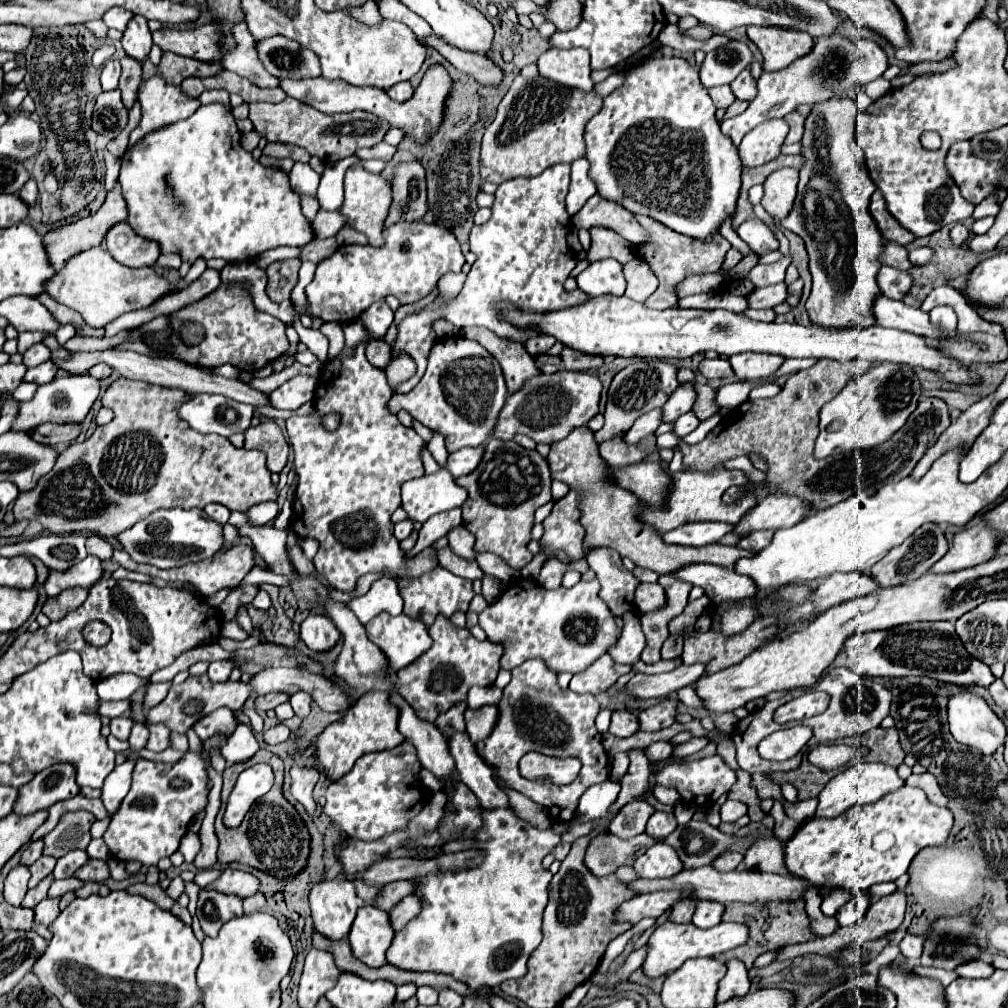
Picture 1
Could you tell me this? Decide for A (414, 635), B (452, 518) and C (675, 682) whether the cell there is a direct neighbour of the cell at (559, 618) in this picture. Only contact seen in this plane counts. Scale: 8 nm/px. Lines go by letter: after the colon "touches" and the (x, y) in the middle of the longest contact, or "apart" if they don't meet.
A: apart
B: apart
C: apart

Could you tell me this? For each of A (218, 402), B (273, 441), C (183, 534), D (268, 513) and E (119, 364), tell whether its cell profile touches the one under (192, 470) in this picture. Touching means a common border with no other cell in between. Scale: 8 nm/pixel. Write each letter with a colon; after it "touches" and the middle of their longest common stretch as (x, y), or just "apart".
A: touches (191, 426)
B: touches (263, 453)
C: touches (156, 511)
D: touches (258, 503)
E: touches (154, 383)

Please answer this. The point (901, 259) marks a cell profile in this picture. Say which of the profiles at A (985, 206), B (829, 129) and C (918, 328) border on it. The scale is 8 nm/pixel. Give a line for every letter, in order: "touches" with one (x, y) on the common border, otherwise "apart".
A: apart
B: touches (883, 252)
C: apart

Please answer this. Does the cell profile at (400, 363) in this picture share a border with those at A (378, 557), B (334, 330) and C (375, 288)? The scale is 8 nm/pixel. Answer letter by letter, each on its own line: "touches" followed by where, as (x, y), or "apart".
A: touches (387, 380)
B: apart
C: apart

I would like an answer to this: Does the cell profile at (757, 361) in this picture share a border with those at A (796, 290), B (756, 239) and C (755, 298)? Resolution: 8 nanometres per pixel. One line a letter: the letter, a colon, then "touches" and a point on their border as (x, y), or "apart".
A: apart
B: apart
C: apart

